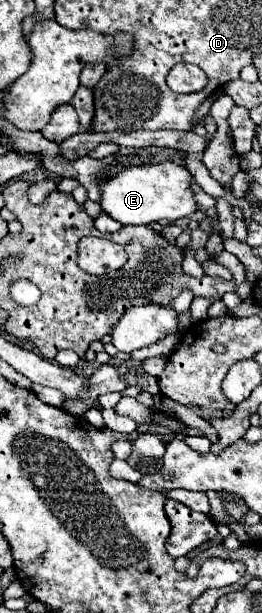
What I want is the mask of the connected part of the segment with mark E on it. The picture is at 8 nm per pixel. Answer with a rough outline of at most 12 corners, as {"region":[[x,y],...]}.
{"region":[[172,161],[130,167],[102,185],[122,225],[196,211],[192,173]]}

